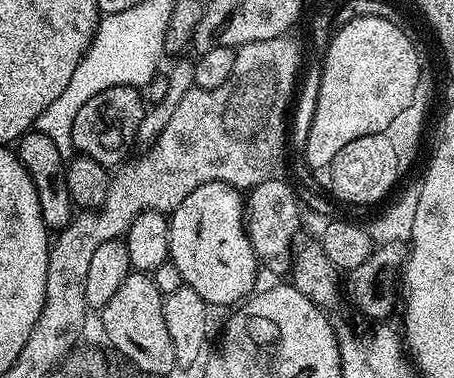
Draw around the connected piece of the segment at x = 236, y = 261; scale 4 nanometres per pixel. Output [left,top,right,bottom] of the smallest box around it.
[169,181,261,308]

